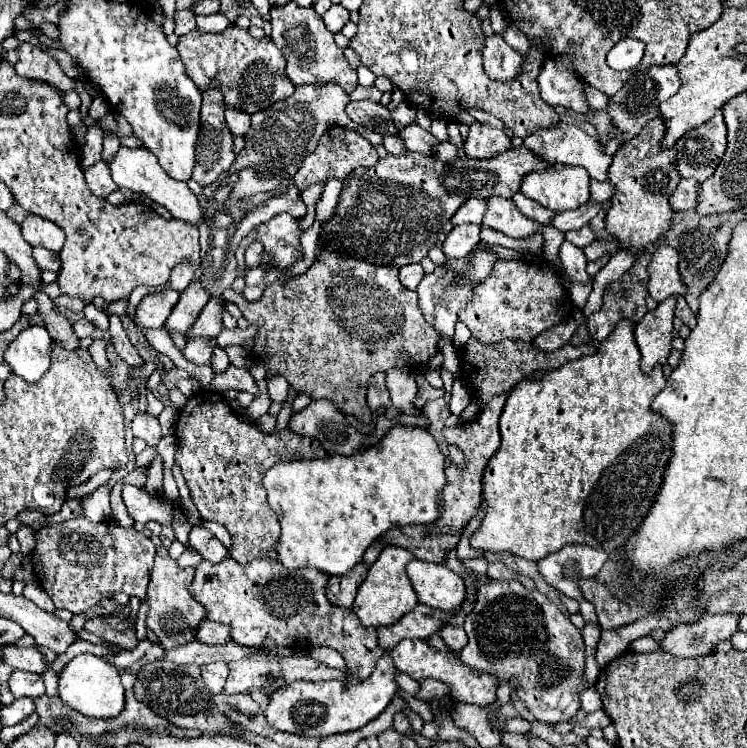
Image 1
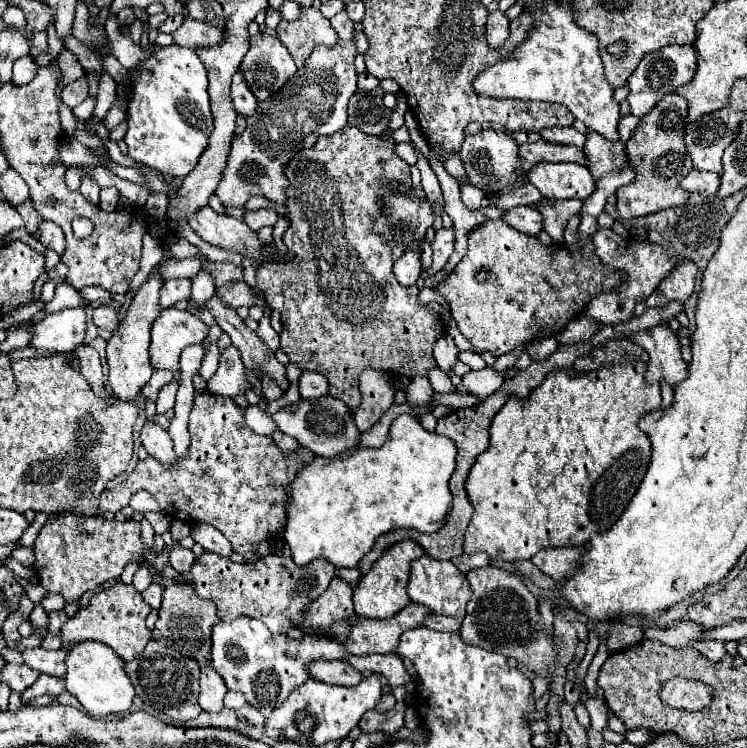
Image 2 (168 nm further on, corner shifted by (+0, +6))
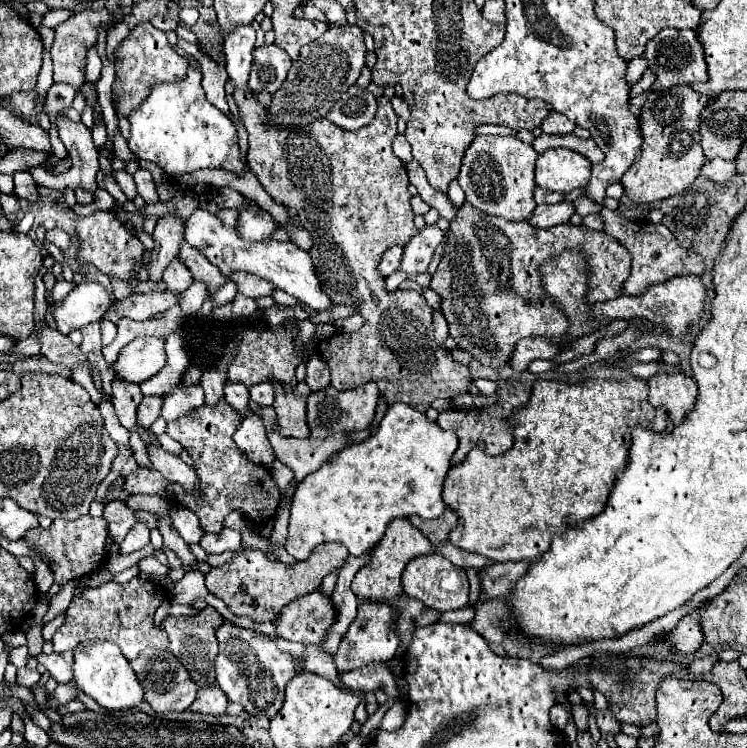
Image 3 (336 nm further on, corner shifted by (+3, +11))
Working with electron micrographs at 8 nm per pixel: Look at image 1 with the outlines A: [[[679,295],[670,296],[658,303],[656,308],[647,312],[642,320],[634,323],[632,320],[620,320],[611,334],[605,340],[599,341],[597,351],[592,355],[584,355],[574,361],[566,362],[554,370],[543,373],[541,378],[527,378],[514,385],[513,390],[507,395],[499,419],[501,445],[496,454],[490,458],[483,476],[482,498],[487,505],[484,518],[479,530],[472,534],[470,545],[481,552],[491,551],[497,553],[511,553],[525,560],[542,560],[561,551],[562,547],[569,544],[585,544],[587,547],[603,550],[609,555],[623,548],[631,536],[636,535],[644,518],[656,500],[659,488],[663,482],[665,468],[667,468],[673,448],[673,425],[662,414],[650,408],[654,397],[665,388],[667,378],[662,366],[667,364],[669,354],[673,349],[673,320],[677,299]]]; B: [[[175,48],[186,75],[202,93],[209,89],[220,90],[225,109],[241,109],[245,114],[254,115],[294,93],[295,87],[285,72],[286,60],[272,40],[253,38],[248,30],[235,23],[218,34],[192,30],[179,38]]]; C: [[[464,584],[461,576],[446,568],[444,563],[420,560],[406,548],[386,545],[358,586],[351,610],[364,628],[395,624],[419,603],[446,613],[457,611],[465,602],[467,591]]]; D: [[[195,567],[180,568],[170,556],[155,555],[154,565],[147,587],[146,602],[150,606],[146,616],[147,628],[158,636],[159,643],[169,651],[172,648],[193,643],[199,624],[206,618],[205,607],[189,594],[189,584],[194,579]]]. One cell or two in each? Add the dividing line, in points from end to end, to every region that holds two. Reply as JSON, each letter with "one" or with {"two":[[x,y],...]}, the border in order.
{"A":{"two":[[635,323],[633,337],[640,355],[639,367],[648,372],[657,364],[662,365]]},"B":"one","C":{"two":[[414,556],[406,565],[405,572],[419,602]]},"D":"one"}

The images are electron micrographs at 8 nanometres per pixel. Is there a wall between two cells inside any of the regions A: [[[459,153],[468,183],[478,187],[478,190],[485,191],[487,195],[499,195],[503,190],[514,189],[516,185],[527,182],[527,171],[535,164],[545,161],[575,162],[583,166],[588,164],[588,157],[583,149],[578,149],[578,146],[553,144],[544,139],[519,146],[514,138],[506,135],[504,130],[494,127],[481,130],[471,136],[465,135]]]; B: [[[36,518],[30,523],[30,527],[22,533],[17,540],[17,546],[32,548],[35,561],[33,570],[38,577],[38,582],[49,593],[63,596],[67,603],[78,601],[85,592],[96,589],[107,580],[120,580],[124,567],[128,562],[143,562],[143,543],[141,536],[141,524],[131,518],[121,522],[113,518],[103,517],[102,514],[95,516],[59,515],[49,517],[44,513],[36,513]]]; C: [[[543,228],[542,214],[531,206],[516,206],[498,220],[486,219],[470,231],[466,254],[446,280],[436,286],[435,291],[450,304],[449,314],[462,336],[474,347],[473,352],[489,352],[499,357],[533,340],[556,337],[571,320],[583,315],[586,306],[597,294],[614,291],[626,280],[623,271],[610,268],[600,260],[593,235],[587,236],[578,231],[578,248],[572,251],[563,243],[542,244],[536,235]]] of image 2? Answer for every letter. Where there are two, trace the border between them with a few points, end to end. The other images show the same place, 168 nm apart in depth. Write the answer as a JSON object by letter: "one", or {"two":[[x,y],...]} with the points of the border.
{"A":{"two":[[519,146],[518,152],[522,159],[520,167],[526,171]]},"B":{"two":[[49,517],[37,532],[32,547]]},"C":{"two":[[500,219],[503,219],[523,233],[535,236]]}}

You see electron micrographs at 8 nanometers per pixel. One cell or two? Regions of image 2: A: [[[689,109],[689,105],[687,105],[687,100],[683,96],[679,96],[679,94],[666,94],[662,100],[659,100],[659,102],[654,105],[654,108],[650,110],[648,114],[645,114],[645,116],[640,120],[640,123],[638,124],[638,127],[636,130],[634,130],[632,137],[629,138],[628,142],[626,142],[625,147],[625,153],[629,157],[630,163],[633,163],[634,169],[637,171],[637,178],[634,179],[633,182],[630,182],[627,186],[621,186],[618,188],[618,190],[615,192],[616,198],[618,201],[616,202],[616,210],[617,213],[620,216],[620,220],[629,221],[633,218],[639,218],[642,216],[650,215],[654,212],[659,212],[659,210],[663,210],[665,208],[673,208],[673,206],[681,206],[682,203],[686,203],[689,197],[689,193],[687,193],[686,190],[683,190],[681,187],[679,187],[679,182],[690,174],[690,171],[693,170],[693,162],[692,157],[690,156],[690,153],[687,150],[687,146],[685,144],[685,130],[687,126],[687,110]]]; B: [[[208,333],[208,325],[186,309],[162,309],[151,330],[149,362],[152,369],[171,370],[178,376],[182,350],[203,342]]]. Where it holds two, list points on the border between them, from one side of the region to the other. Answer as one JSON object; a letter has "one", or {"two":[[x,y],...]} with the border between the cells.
{"A":"one","B":"one"}

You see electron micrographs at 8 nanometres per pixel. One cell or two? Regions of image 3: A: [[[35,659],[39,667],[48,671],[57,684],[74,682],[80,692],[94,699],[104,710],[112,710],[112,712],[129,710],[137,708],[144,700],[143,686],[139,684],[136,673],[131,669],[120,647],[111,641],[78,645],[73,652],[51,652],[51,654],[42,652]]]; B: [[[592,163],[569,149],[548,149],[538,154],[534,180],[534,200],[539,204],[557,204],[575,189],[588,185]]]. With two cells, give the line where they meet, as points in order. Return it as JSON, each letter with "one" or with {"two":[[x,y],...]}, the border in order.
{"A":{"two":[[72,652],[71,667],[72,681]]},"B":{"two":[[536,186],[549,188],[564,196]]}}

